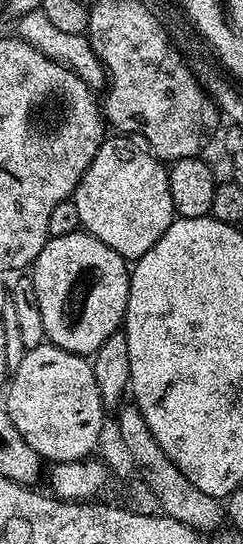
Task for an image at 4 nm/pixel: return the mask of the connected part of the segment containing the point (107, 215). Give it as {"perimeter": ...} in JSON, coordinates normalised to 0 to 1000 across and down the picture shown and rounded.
{"perimeter":[[[502,246],[461,250],[424,256],[412,276],[395,276],[395,290],[379,290],[379,298],[329,327],[321,347],[309,349],[296,364],[313,371],[313,388],[329,393],[337,419],[370,432],[412,438],[412,445],[461,452],[461,460],[477,460],[477,467],[547,482],[588,471],[658,439],[675,423],[691,423],[700,410],[724,403],[708,379],[708,349],[691,342],[700,320],[671,296],[613,278],[580,279],[535,259],[547,256]]]}

